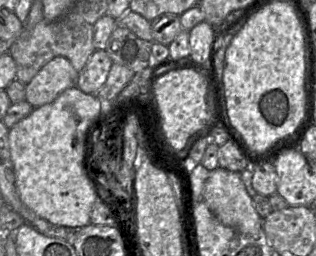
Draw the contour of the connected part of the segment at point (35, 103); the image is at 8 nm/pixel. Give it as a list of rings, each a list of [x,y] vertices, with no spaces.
[[[54,57],[26,84],[25,101],[34,108],[53,102],[64,90],[77,87],[78,73],[67,58]]]

